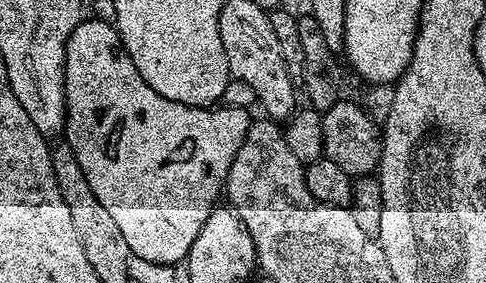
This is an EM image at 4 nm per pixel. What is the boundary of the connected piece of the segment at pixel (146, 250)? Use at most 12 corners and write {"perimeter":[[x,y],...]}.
{"perimeter":[[116,27],[65,47],[64,143],[130,253],[177,266],[244,108],[154,96]]}

